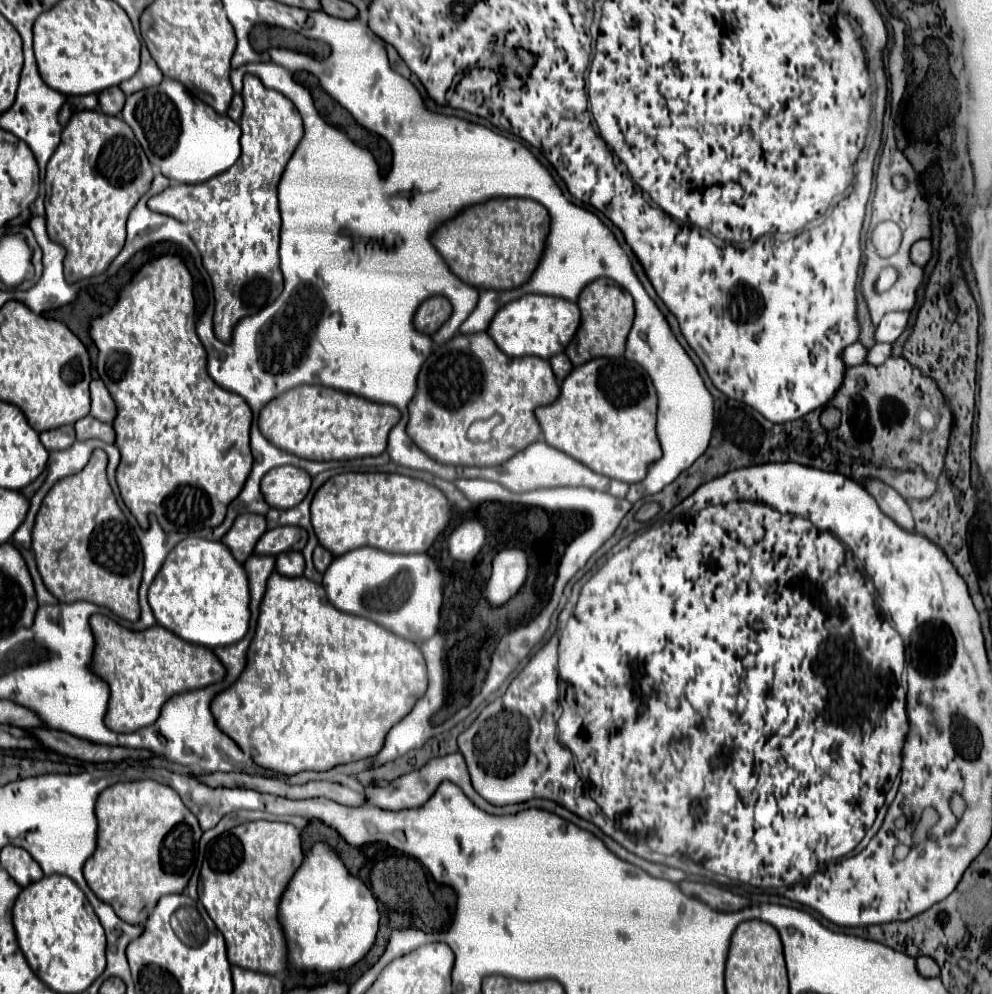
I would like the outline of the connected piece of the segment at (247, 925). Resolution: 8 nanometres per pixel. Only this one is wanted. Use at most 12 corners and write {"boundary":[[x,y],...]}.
{"boundary":[[252,821],[208,843],[200,901],[232,965],[286,971],[276,917],[300,831]]}

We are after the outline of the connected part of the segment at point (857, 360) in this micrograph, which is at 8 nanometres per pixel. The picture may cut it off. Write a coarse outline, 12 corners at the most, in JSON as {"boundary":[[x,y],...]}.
{"boundary":[[852,343],[840,353],[846,367],[862,365],[866,347]]}

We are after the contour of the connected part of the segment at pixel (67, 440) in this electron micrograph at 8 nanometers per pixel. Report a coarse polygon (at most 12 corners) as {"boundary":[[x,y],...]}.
{"boundary":[[72,425],[40,433],[48,451],[66,449],[76,441]]}

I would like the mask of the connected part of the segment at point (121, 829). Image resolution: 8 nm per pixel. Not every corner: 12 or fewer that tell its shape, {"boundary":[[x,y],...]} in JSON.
{"boundary":[[106,787],[84,879],[142,925],[202,835],[172,787]]}

